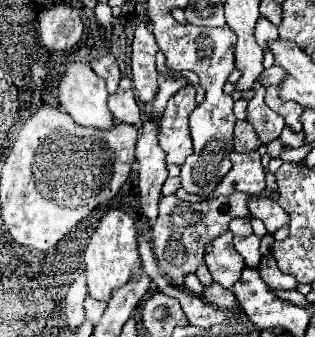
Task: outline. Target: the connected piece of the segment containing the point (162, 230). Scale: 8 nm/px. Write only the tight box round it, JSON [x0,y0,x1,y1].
[152,188,272,288]

